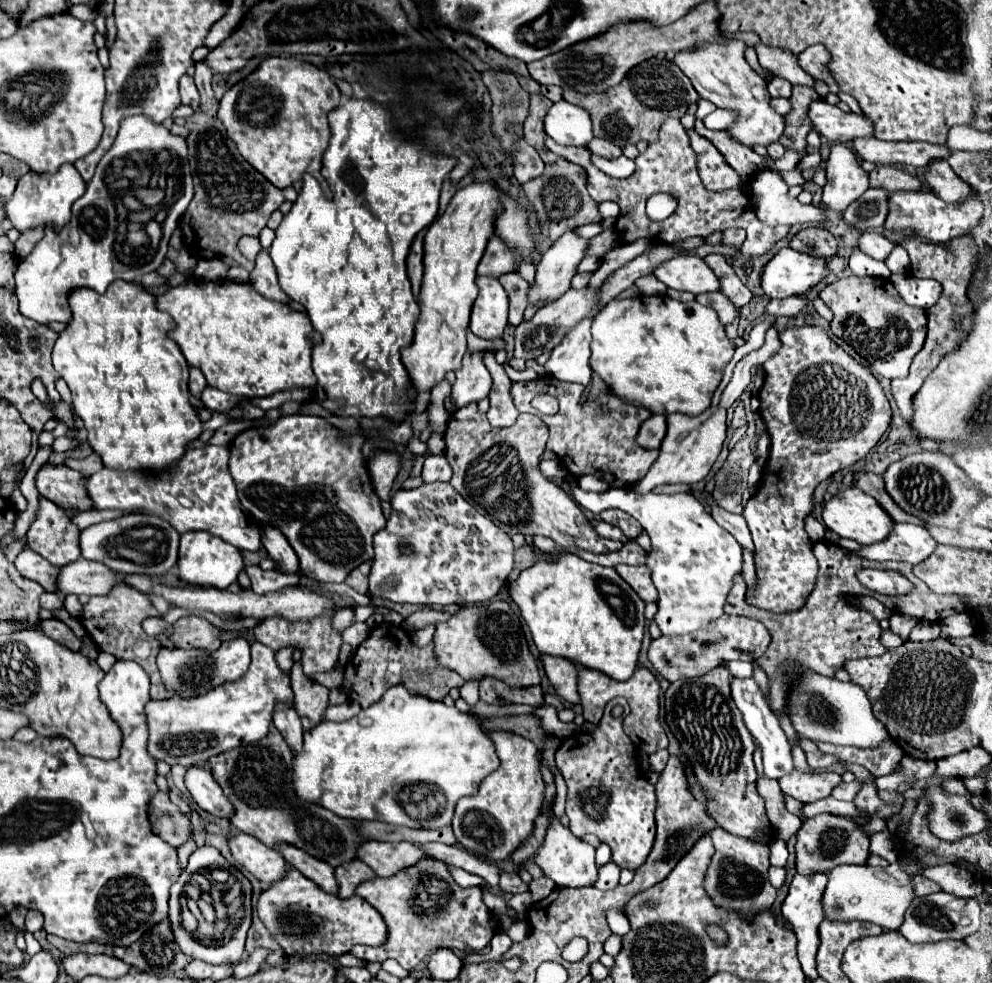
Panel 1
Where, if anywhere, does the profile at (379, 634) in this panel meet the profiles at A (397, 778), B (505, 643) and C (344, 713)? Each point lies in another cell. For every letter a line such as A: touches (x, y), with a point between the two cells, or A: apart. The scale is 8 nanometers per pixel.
A: touches (408, 691)
B: touches (445, 665)
C: touches (356, 701)

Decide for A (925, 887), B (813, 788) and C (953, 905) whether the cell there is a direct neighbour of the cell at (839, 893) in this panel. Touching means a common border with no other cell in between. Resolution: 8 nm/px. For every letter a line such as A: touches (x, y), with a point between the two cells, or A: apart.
A: touches (913, 886)
B: apart
C: touches (905, 911)

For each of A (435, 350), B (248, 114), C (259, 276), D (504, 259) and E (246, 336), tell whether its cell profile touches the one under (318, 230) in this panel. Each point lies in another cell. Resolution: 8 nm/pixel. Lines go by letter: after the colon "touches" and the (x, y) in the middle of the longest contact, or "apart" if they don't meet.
A: touches (410, 345)
B: touches (330, 136)
C: touches (275, 277)
D: apart
E: touches (317, 345)

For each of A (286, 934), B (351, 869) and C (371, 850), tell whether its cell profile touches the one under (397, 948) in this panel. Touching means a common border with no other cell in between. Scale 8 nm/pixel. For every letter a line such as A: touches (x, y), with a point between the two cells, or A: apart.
A: touches (382, 919)
B: touches (364, 881)
C: touches (404, 869)

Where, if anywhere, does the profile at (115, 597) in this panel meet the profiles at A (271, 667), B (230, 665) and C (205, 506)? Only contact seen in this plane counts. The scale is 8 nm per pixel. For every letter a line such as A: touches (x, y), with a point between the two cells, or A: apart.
A: touches (162, 698)
B: touches (160, 674)
C: apart

